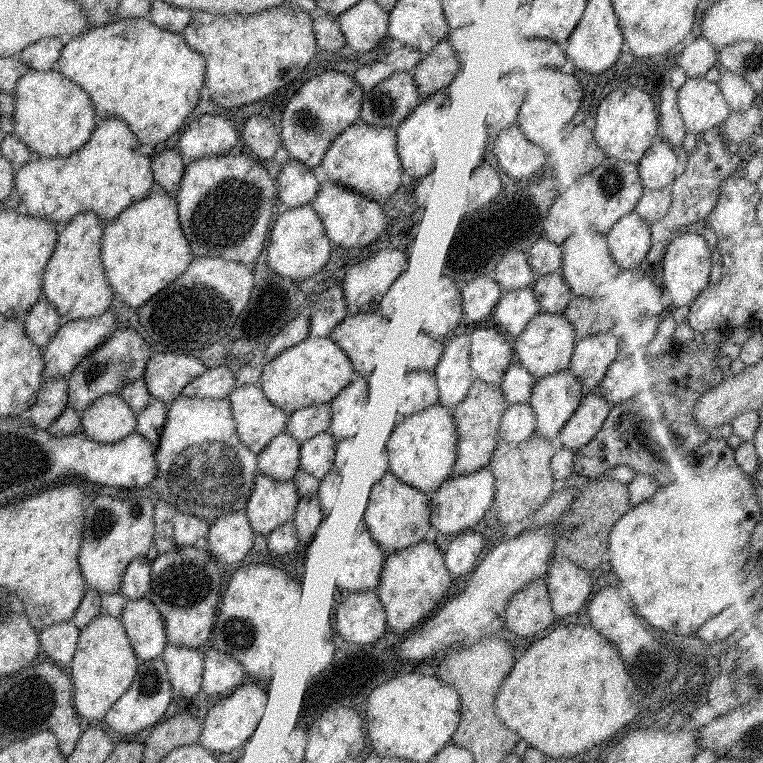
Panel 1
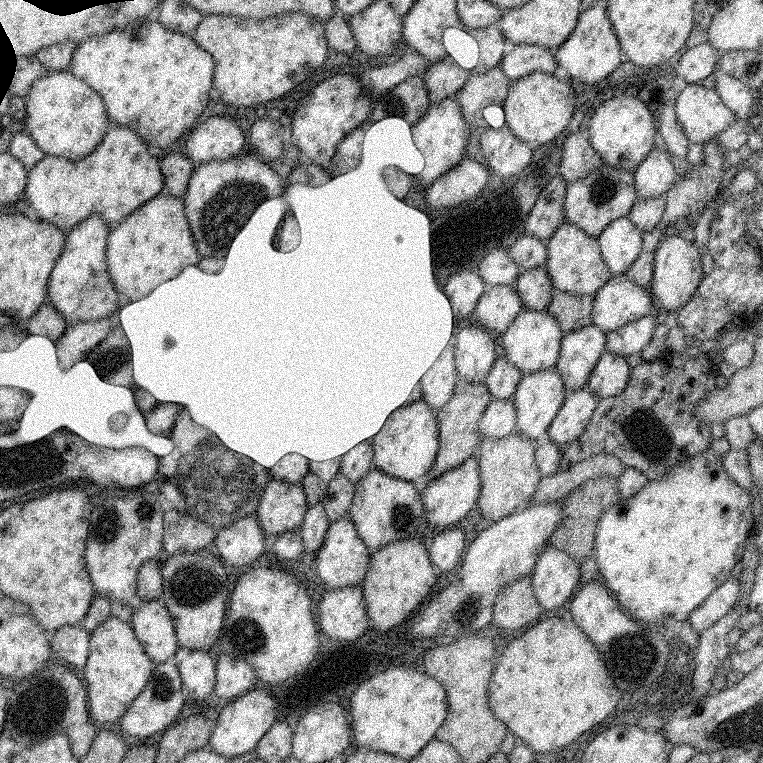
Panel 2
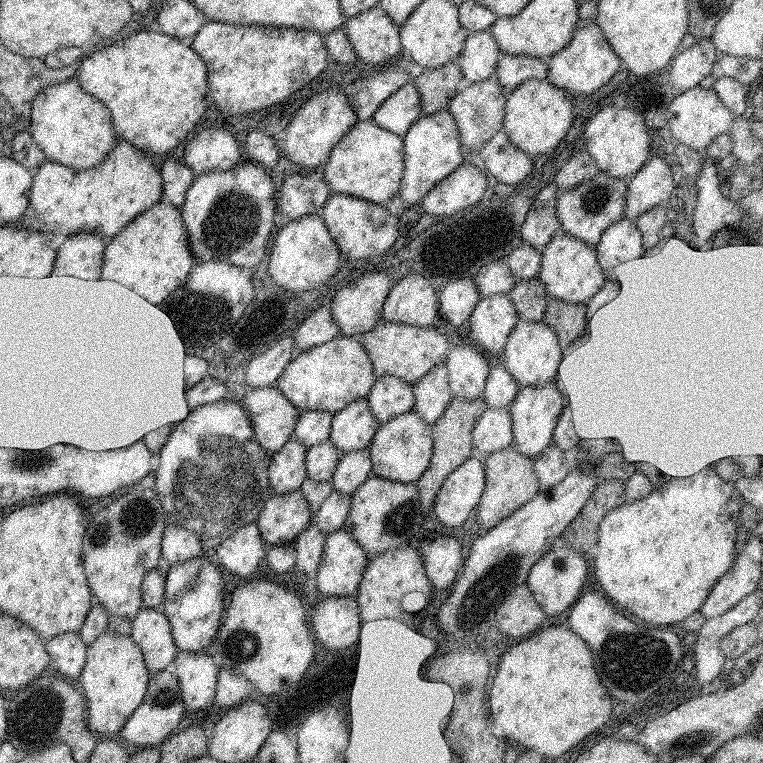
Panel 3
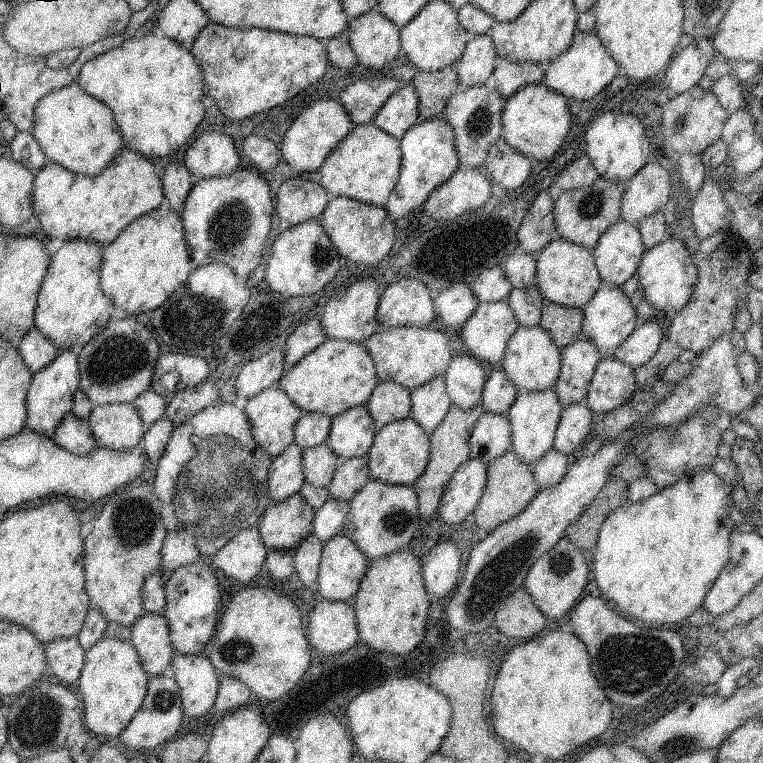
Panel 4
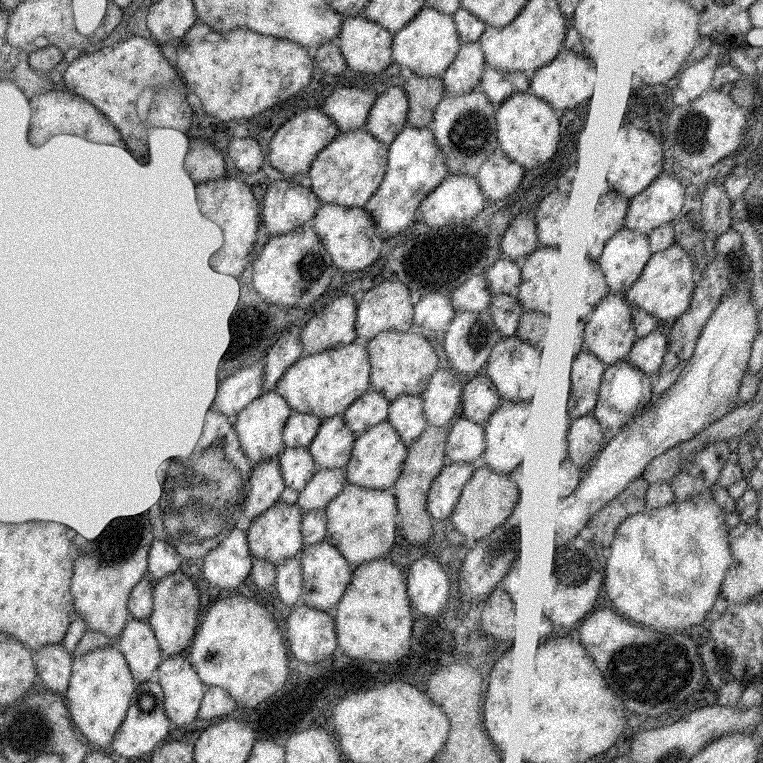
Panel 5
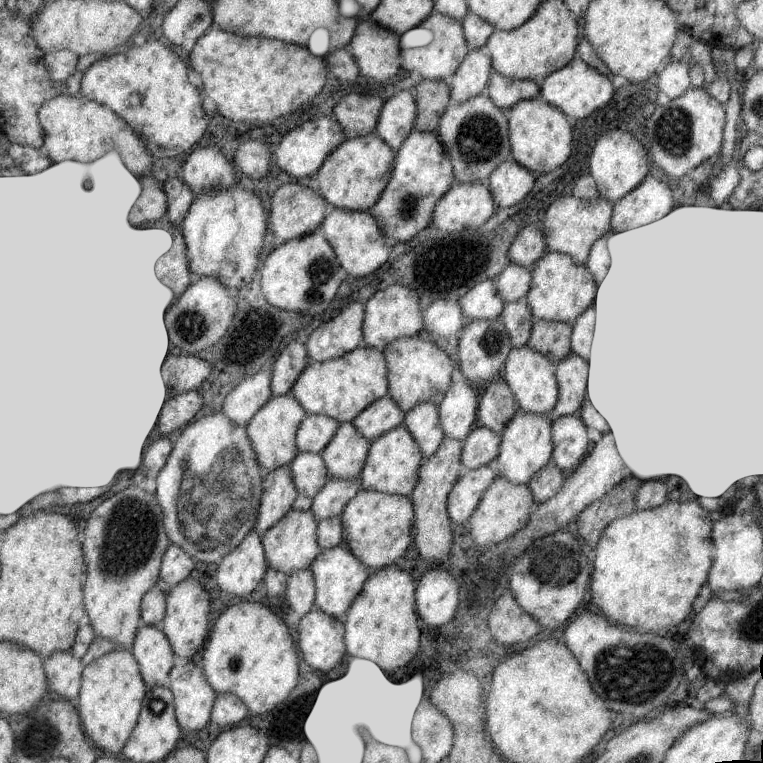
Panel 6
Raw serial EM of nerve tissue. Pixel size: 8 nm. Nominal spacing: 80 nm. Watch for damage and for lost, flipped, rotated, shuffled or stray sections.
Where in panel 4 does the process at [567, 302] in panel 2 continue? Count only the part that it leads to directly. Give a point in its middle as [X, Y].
[564, 324]

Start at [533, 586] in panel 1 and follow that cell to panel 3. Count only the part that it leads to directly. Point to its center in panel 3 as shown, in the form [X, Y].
[519, 615]

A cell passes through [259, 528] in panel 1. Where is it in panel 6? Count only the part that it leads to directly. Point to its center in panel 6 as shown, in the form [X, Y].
[291, 545]

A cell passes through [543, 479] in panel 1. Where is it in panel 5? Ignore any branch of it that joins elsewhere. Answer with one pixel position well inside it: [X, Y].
[485, 501]

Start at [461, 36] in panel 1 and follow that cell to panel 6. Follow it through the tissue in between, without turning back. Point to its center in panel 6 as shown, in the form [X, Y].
[473, 74]

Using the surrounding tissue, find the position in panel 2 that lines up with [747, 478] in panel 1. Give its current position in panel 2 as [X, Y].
[738, 480]

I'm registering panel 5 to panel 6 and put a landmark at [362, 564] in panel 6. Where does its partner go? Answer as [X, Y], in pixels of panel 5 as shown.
[347, 562]

